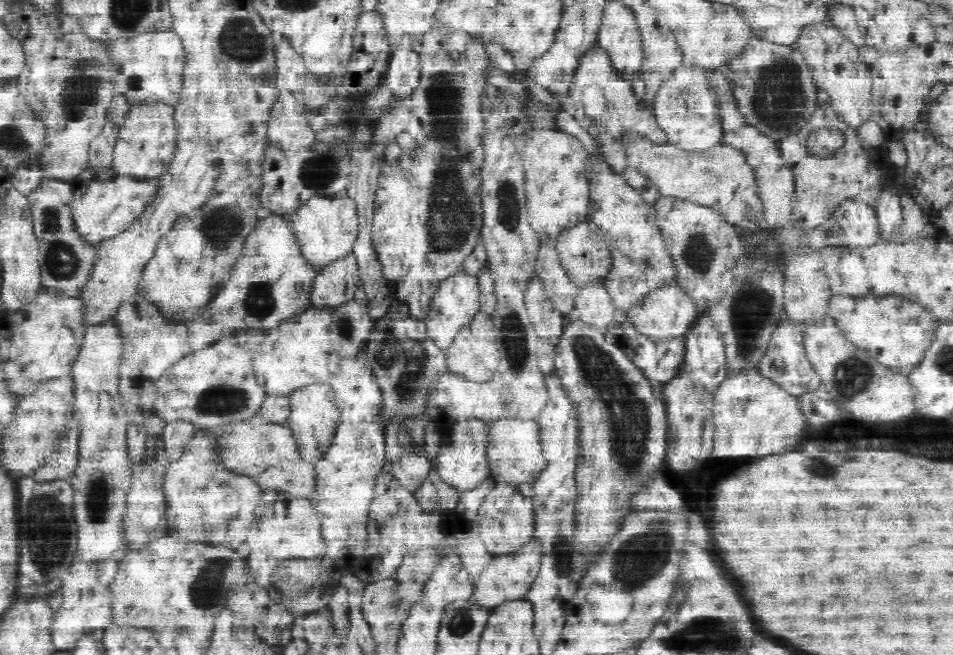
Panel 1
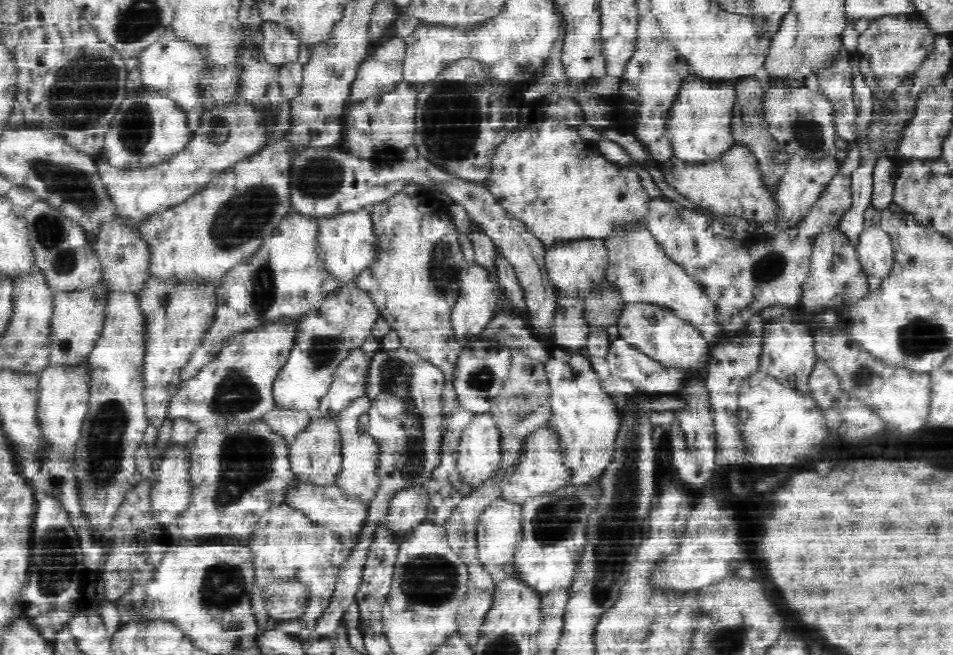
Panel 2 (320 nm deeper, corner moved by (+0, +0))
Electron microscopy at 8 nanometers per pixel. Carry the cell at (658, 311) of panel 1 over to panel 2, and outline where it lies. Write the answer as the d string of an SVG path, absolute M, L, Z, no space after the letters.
M627 303L618 320L618 330L624 340L640 348L644 354L656 358L661 364L680 368L706 368L710 358L710 346L702 331L690 321L682 319L664 305L654 303Z

